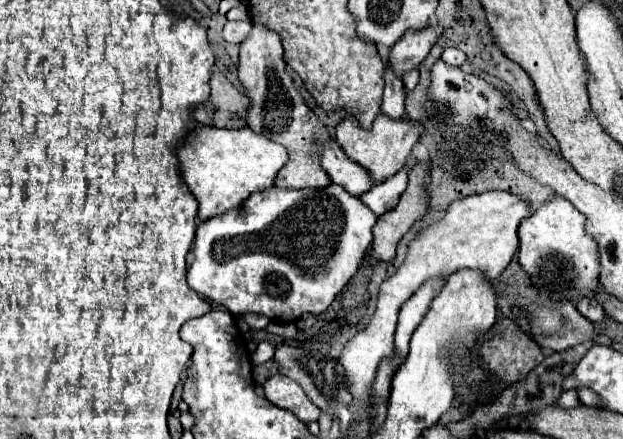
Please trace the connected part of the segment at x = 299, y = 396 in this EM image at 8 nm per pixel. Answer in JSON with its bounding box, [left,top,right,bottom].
[264,375,320,423]

